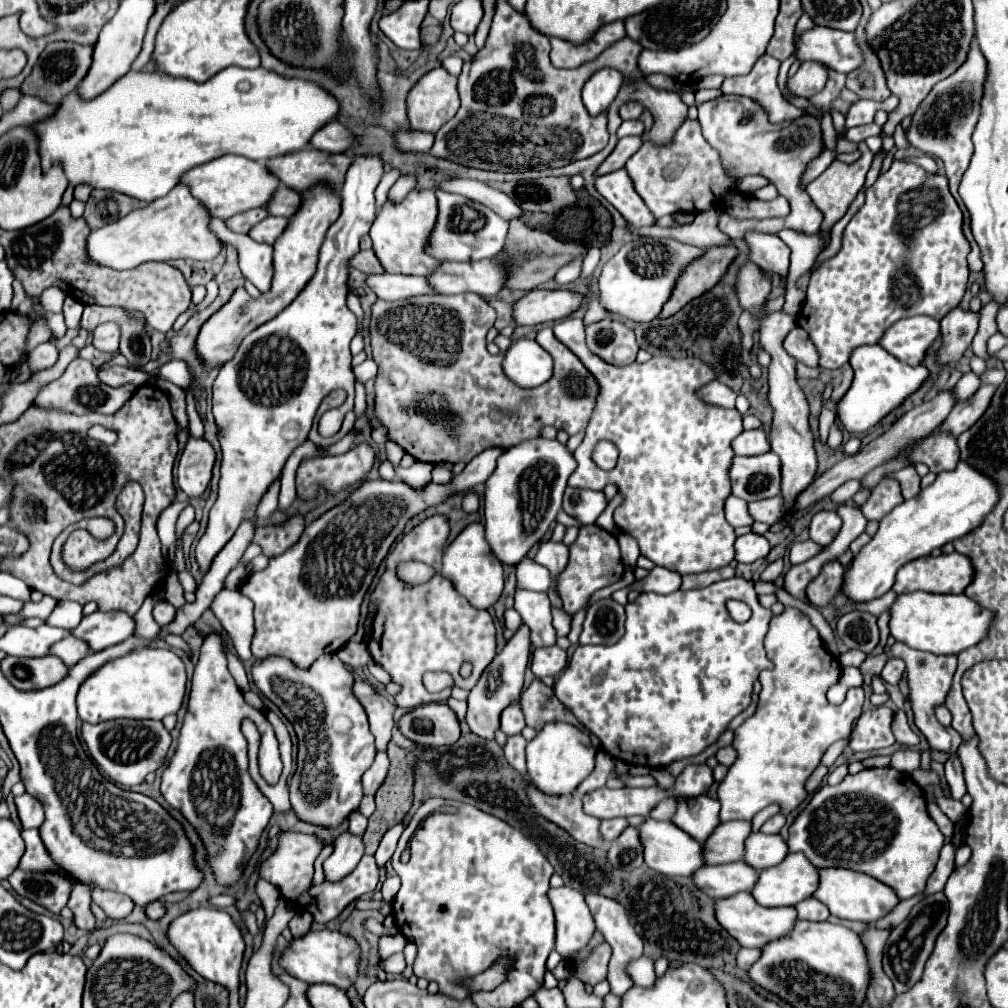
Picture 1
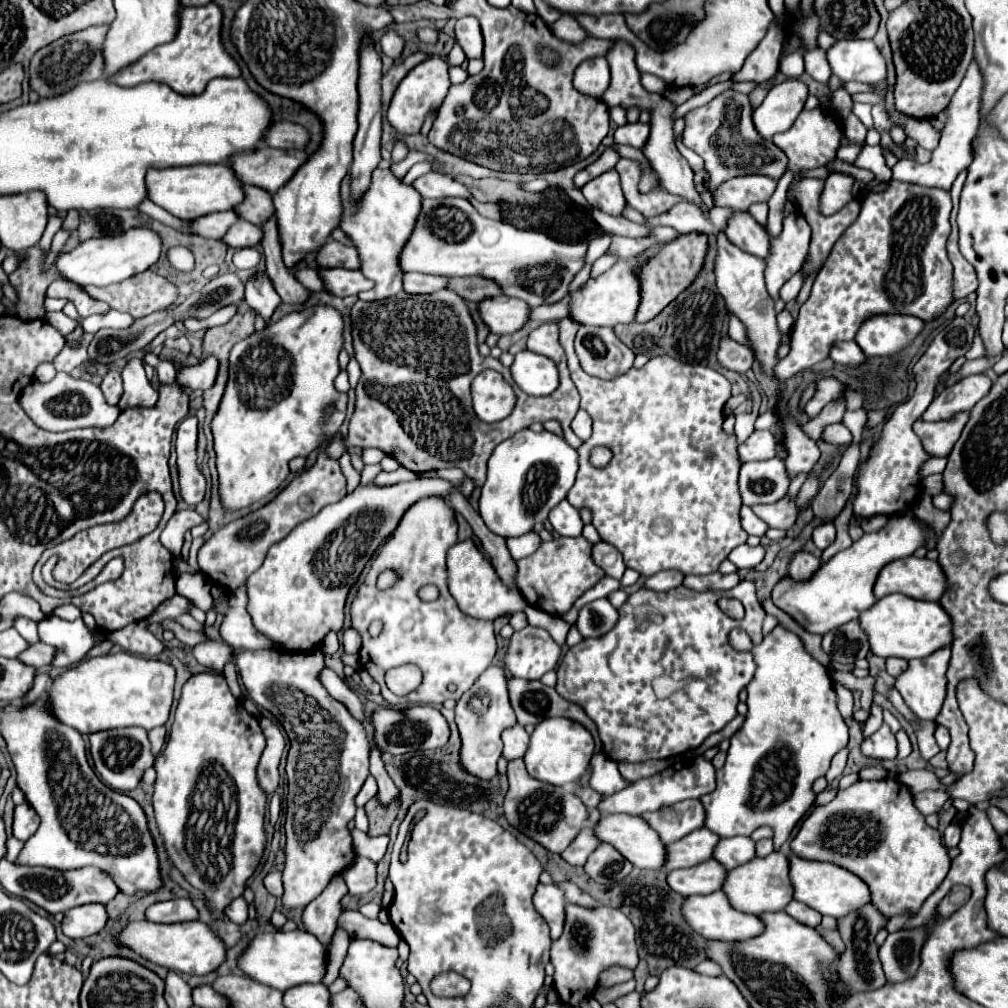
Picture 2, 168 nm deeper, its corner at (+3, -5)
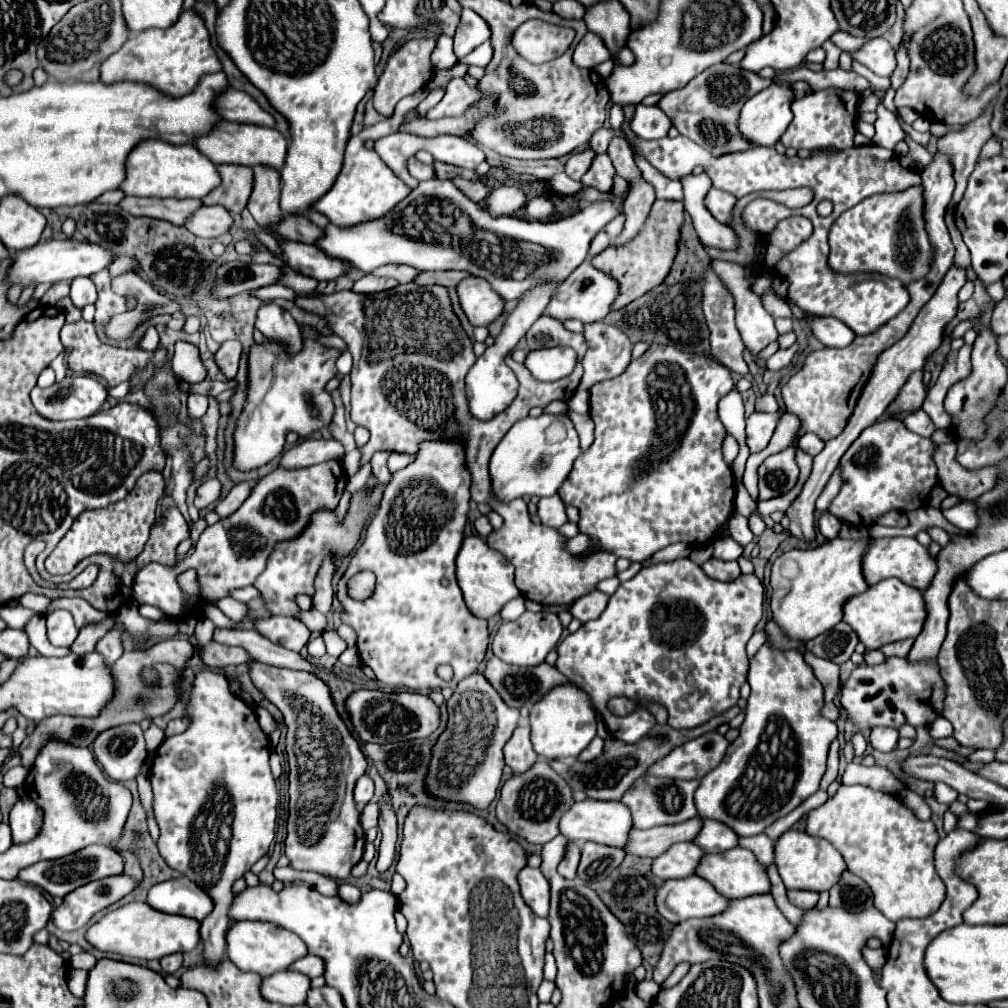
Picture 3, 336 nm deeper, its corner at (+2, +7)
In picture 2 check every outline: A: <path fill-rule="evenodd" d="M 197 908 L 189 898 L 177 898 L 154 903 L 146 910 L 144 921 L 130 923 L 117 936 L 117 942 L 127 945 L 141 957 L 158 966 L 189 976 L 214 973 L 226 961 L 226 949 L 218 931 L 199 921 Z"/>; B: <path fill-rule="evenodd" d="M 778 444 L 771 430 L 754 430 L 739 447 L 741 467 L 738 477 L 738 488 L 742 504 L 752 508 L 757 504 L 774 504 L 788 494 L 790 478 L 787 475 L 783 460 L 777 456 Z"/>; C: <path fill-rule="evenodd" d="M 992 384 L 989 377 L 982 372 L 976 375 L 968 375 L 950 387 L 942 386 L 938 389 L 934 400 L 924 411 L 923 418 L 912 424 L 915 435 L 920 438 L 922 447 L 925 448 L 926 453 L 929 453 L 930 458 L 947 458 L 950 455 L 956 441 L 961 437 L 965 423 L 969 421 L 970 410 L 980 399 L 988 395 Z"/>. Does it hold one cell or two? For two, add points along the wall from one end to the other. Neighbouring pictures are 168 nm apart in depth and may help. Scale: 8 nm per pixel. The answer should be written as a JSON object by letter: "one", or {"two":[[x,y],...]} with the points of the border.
{"A":{"two":[[146,920],[161,923],[197,920]]},"B":{"two":[[777,456],[759,460],[741,463]]},"C":{"two":[[969,410],[959,411],[945,420],[922,420]]}}

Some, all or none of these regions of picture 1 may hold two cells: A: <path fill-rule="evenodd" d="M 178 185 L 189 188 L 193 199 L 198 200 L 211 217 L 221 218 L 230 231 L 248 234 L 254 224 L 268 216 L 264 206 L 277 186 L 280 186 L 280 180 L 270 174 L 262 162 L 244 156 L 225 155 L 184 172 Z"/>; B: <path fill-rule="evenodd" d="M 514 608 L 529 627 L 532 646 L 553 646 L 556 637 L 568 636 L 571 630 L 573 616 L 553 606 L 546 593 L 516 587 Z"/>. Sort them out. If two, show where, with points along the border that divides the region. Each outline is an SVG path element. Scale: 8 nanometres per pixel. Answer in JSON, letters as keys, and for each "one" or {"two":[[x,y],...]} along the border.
{"A":{"two":[[263,207],[249,208],[230,215],[223,220]]},"B":{"two":[[552,605],[550,608],[550,623],[555,630],[556,636]]}}

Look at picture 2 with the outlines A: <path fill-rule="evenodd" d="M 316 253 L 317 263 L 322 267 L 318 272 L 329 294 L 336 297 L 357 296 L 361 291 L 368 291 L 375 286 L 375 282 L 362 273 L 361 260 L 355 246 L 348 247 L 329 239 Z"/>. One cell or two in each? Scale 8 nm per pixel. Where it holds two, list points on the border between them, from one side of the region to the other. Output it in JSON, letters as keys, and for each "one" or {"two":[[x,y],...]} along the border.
{"A":{"two":[[322,268],[340,266],[360,269]]}}

